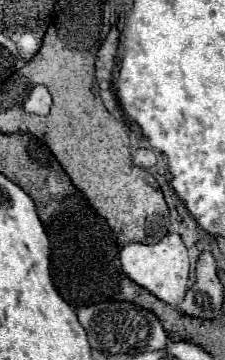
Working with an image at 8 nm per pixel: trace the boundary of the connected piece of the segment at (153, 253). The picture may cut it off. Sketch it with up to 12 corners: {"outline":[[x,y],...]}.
{"outline":[[177,234],[127,244],[123,272],[179,306],[189,256]]}

